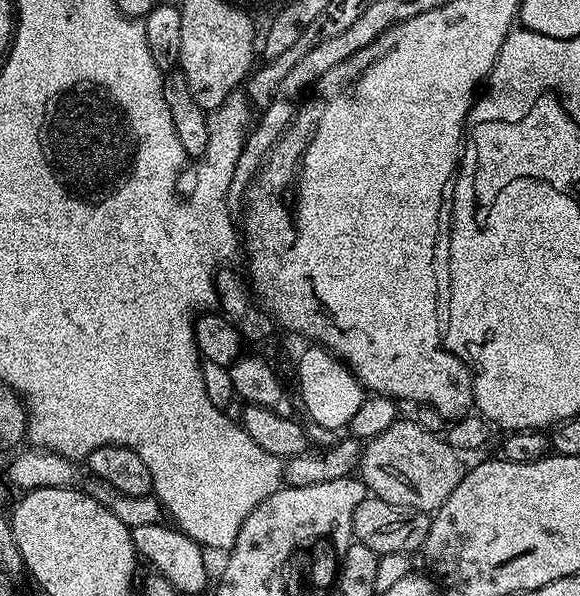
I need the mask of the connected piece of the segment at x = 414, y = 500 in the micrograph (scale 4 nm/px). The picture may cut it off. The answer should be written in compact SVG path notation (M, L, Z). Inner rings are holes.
M398 418L363 445L358 476L375 499L432 514L454 494L462 475L460 460L461 453L451 448L447 439L416 424L415 419Z

